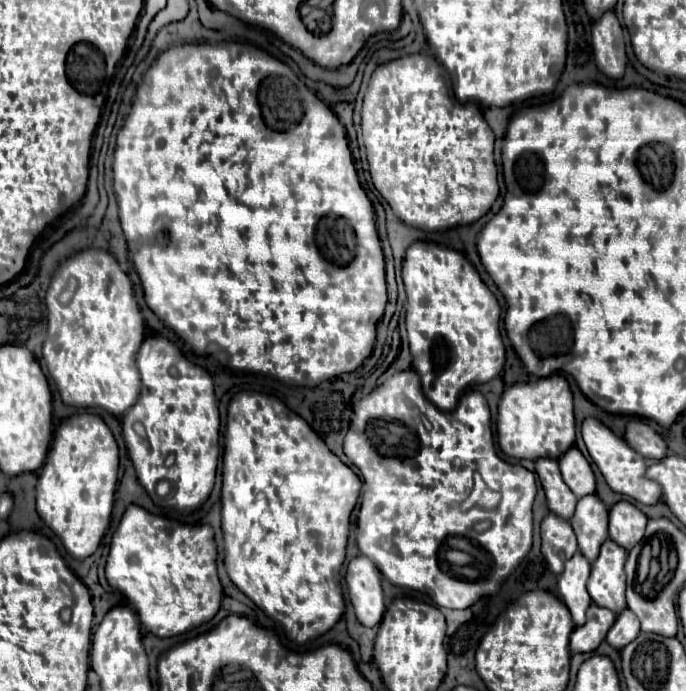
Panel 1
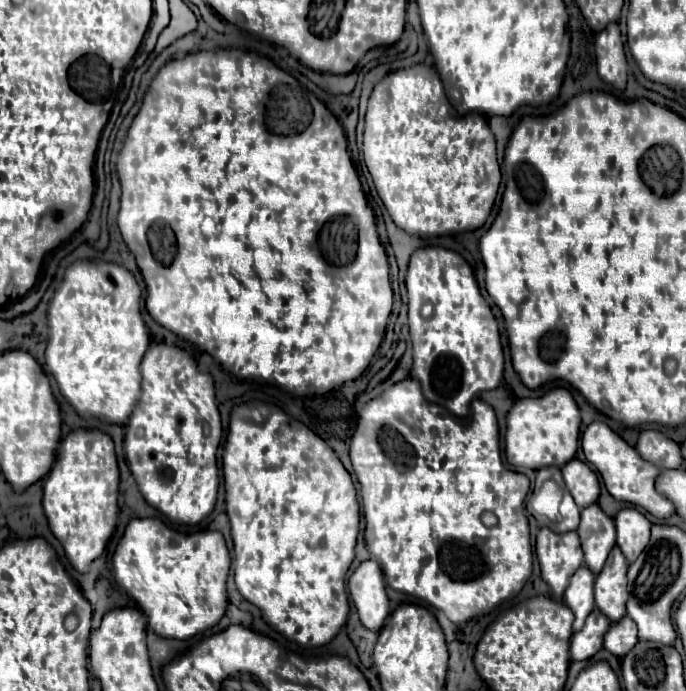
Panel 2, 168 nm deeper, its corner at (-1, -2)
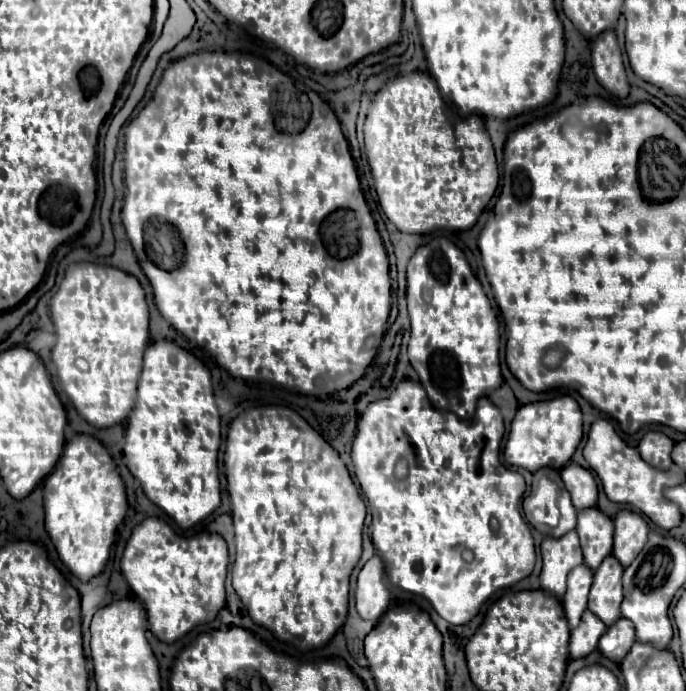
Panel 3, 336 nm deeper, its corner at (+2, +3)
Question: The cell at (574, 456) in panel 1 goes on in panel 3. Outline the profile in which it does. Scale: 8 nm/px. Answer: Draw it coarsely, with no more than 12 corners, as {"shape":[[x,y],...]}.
{"shape":[[571,461],[561,479],[575,509],[597,505],[597,483],[587,469]]}

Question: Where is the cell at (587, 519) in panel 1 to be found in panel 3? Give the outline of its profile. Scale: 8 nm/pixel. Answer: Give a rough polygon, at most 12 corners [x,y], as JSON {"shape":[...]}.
{"shape":[[581,509],[575,531],[595,571],[613,549],[613,521]]}

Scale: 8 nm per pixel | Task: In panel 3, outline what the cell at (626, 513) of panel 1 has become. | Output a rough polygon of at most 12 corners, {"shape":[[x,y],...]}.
{"shape":[[619,511],[613,555],[623,567],[647,543],[649,525],[635,511]]}

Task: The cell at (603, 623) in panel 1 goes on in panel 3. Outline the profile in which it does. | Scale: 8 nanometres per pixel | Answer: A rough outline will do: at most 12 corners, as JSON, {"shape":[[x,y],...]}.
{"shape":[[585,611],[569,639],[571,659],[595,651],[607,625]]}

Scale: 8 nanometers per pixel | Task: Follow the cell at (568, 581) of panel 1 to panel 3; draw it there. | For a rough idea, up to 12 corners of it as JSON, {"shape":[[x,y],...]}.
{"shape":[[579,565],[567,575],[563,607],[571,629],[587,609],[593,571]]}

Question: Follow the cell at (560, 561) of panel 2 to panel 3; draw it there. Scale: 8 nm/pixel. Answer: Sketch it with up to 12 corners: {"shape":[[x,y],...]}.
{"shape":[[577,533],[541,543],[541,587],[563,597],[583,563]]}

